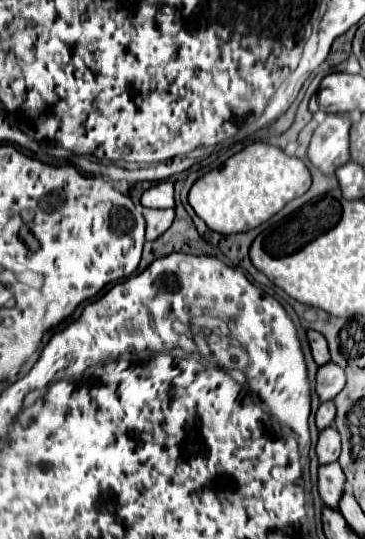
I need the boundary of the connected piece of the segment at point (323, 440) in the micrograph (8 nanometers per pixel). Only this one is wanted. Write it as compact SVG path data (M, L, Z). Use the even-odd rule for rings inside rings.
M331 425L329 429L321 429L319 431L319 441L317 441L319 463L325 465L325 463L337 461L339 453L341 453L341 437L339 437L337 427Z

